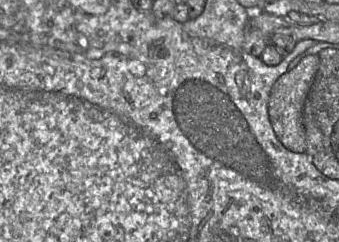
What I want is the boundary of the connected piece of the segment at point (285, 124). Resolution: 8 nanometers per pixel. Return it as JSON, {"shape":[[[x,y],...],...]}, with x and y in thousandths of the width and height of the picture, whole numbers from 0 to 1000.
{"shape":[[[935,223],[894,227],[876,269],[832,306],[799,364],[791,417],[796,508],[826,591],[870,632],[903,624],[894,442],[938,281],[941,231]]]}

